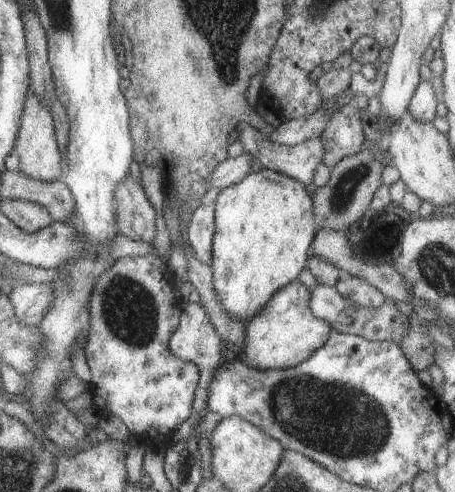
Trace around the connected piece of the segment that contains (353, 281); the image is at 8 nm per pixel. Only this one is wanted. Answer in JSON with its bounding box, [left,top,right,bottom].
[333,274,386,309]

